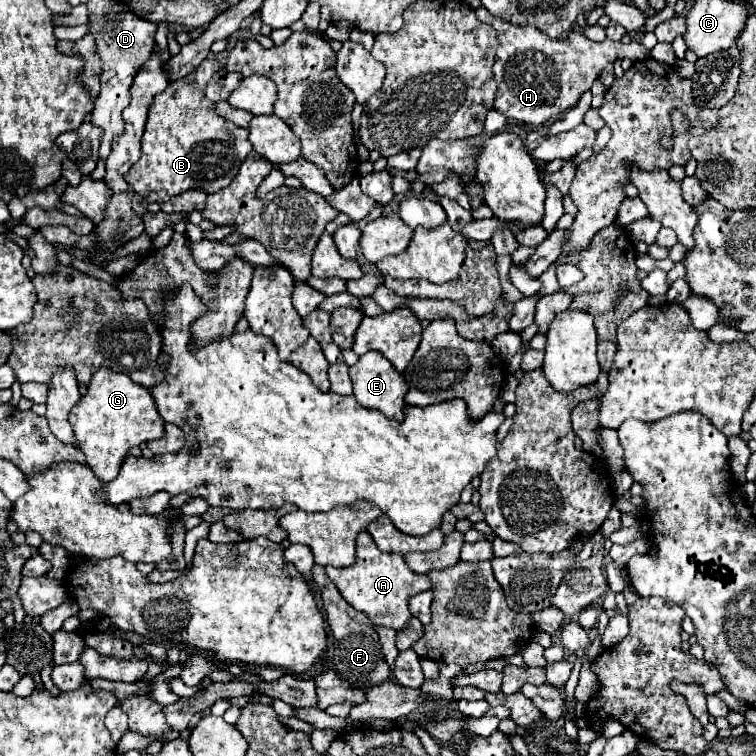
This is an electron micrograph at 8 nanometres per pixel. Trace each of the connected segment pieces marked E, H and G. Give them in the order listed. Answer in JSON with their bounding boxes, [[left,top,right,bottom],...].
[[350,352,408,422],[478,6,650,126],[70,366,164,482]]

